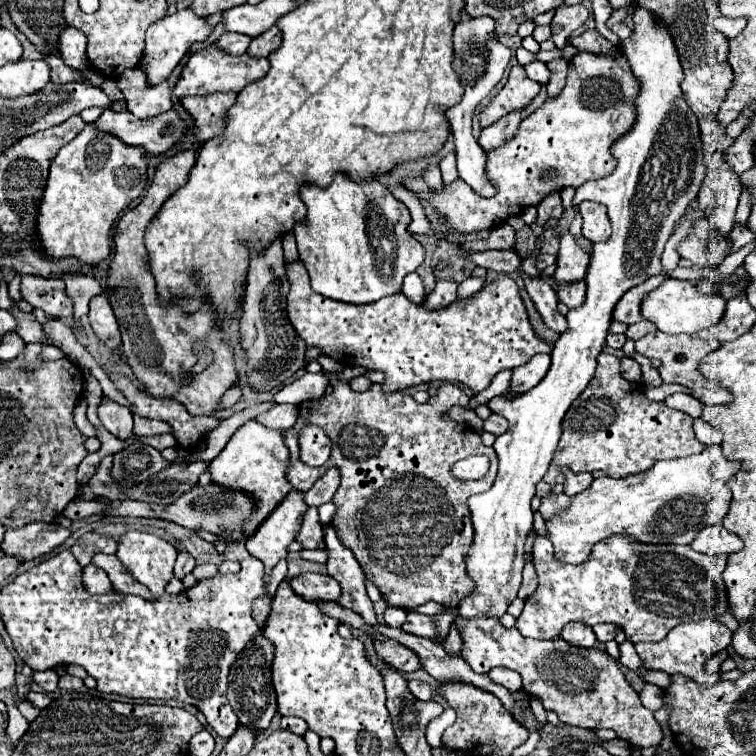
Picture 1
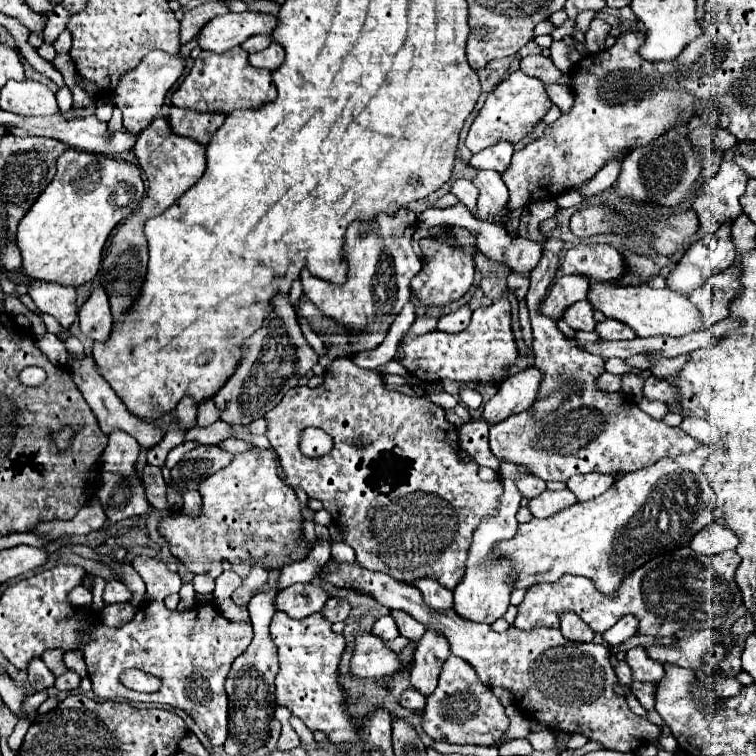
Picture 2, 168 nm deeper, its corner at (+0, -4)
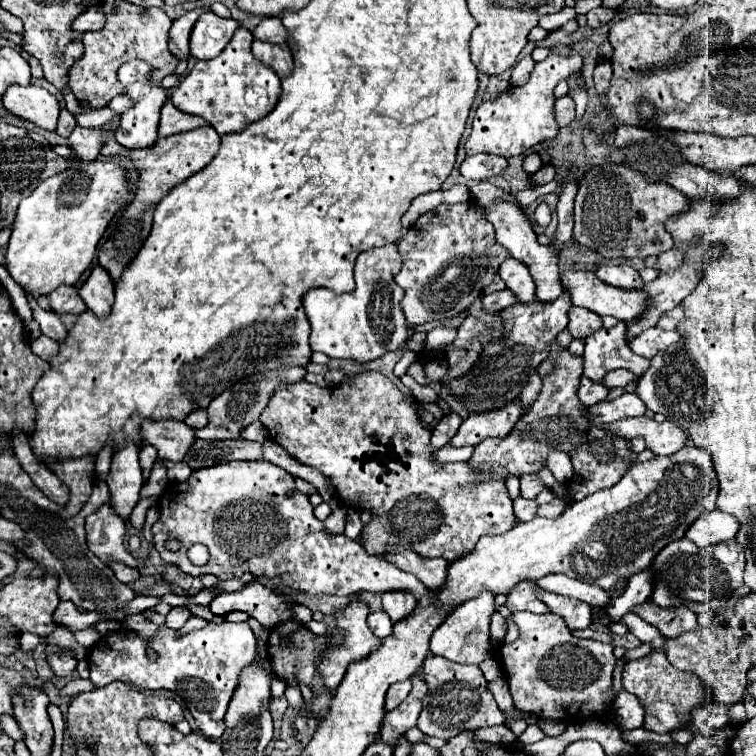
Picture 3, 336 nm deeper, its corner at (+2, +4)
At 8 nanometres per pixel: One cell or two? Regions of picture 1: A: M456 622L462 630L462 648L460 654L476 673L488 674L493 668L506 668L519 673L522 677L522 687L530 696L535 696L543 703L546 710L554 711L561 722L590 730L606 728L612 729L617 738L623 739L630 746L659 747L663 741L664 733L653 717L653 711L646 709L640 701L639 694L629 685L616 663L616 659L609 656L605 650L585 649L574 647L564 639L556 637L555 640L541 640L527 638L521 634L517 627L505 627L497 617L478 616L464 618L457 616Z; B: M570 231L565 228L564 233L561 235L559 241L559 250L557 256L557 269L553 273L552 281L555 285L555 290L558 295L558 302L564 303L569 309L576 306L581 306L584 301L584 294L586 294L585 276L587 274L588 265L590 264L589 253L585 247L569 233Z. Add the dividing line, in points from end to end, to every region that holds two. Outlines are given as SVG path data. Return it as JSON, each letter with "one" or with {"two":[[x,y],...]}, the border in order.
{"A":"one","B":{"two":[[583,280],[556,281],[554,283]]}}

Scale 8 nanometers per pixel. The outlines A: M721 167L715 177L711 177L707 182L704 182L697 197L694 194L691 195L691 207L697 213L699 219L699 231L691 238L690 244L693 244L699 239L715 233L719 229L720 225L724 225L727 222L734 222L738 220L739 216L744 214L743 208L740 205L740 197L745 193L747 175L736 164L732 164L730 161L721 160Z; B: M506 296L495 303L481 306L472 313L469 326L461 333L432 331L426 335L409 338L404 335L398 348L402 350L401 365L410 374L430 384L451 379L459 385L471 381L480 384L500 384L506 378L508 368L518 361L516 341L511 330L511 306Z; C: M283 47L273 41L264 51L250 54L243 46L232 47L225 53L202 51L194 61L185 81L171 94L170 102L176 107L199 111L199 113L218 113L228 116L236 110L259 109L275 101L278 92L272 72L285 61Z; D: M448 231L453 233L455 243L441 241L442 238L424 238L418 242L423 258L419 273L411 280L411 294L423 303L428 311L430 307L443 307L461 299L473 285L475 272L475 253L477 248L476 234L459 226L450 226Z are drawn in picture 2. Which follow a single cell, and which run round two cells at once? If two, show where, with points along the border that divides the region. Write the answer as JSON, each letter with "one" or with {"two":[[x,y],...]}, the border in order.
{"A":"one","B":"one","C":{"two":[[250,54],[247,57],[254,66],[265,68],[271,72]]},"D":"one"}

